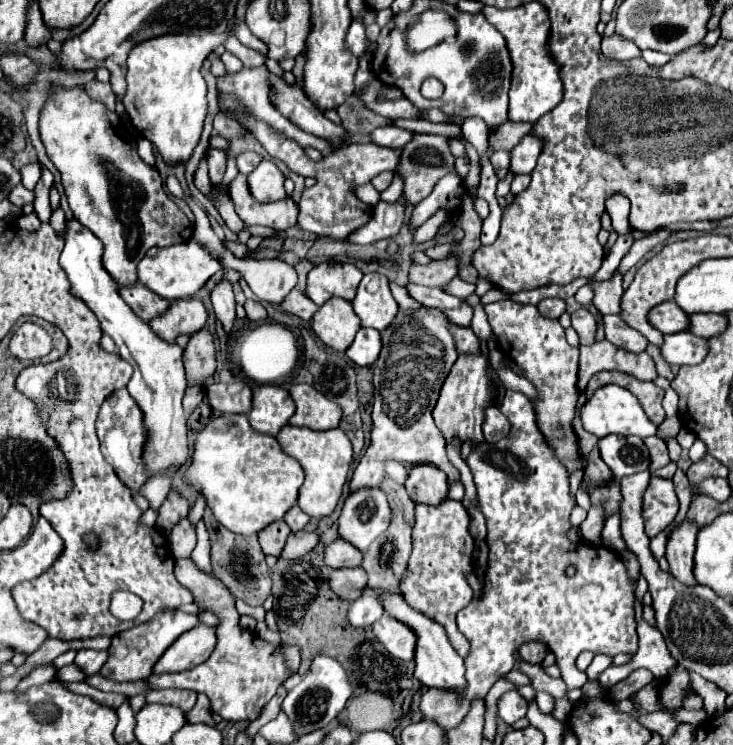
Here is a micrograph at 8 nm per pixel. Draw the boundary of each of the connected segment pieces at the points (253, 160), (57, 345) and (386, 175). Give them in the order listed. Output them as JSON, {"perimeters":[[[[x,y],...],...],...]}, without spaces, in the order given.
{"perimeters":[[[[246,151],[246,153],[242,153],[242,155],[236,157],[236,165],[238,165],[238,171],[242,175],[252,173],[260,161],[262,161],[262,157],[258,153],[252,153],[252,151]]],[[[22,317],[20,319],[22,323],[24,321],[32,321],[32,323],[36,323],[36,325],[40,325],[40,327],[44,327],[46,331],[50,331],[50,333],[54,333],[54,349],[48,353],[48,357],[42,357],[42,359],[38,359],[38,361],[54,361],[56,357],[60,357],[60,355],[64,355],[64,351],[68,349],[68,341],[66,341],[66,337],[64,337],[64,333],[58,329],[58,327],[54,327],[54,325],[50,325],[50,323],[46,323],[44,319],[38,319],[38,317]]],[[[384,171],[384,173],[376,175],[370,183],[374,185],[374,189],[376,189],[376,191],[384,191],[384,189],[392,183],[392,179],[394,179],[394,171]]]]}

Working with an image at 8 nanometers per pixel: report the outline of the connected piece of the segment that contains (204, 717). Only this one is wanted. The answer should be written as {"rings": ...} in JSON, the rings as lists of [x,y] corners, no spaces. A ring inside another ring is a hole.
{"rings":[[[200,693],[198,699],[196,699],[196,705],[186,713],[186,721],[188,721],[188,723],[206,723],[206,725],[212,725],[212,727],[216,727],[216,729],[222,729],[222,727],[224,727],[224,721],[218,721],[218,719],[212,715],[212,711],[208,713],[208,709],[210,709],[208,697]]]}

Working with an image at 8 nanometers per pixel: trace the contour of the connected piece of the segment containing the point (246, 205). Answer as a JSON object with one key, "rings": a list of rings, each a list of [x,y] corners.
{"rings":[[[238,175],[236,181],[232,181],[230,199],[234,201],[236,213],[246,225],[264,225],[282,231],[296,225],[298,211],[296,211],[296,203],[290,197],[274,203],[256,203],[248,187],[242,183],[242,175]]]}

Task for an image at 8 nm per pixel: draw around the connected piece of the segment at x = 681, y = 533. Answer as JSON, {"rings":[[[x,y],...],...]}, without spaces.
{"rings":[[[684,521],[682,527],[672,531],[666,547],[666,559],[670,563],[670,573],[684,585],[694,587],[694,551],[696,551],[696,535],[698,527]]]}

